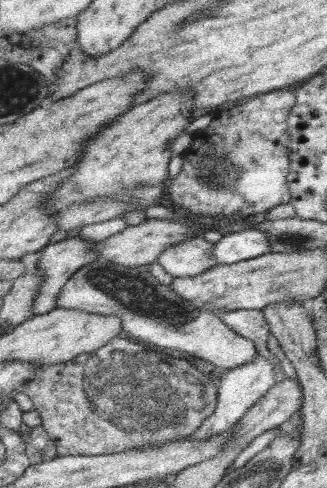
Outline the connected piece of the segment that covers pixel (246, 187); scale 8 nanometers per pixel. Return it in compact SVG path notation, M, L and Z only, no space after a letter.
M273 90L233 100L212 115L210 125L196 132L189 149L183 153L183 166L177 177L168 179L164 186L175 205L181 205L197 217L229 217L244 215L249 219L256 213L269 211L289 202L289 191L273 191L285 187L285 173L289 171L288 115L295 105L294 92Z

